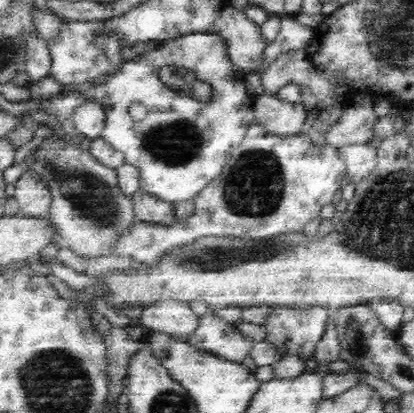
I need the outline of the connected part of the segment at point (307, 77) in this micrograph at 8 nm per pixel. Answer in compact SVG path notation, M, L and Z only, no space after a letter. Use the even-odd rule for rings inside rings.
M300 49L282 53L275 63L272 63L272 65L267 69L264 69L261 73L265 94L273 95L280 87L282 87L282 85L287 85L291 82L300 82L300 84L306 84L306 86L309 87L312 96L316 97L318 103L318 97L322 97L324 93L328 93L328 91L330 91L328 85L332 84L313 73L313 69L309 63L310 62L307 60L306 55L304 55Z

